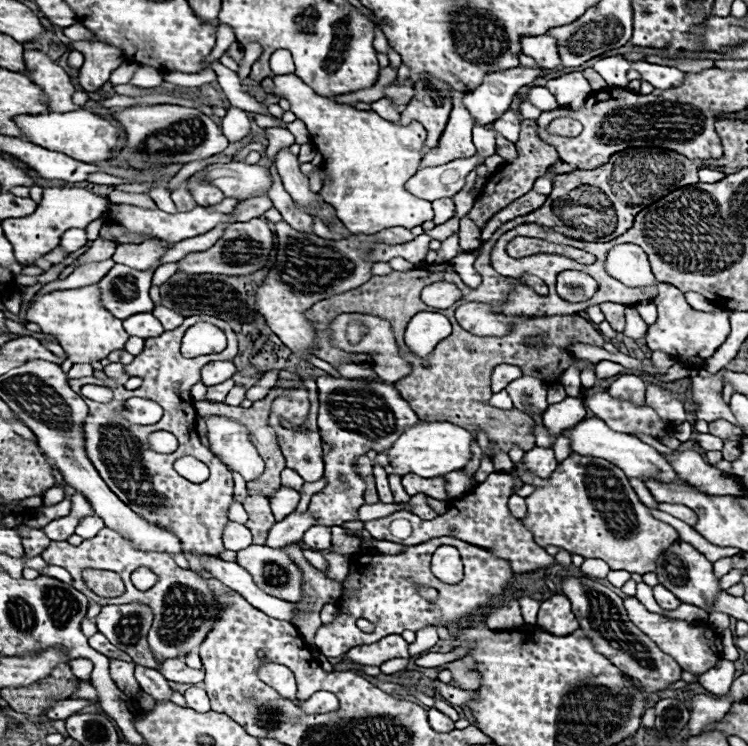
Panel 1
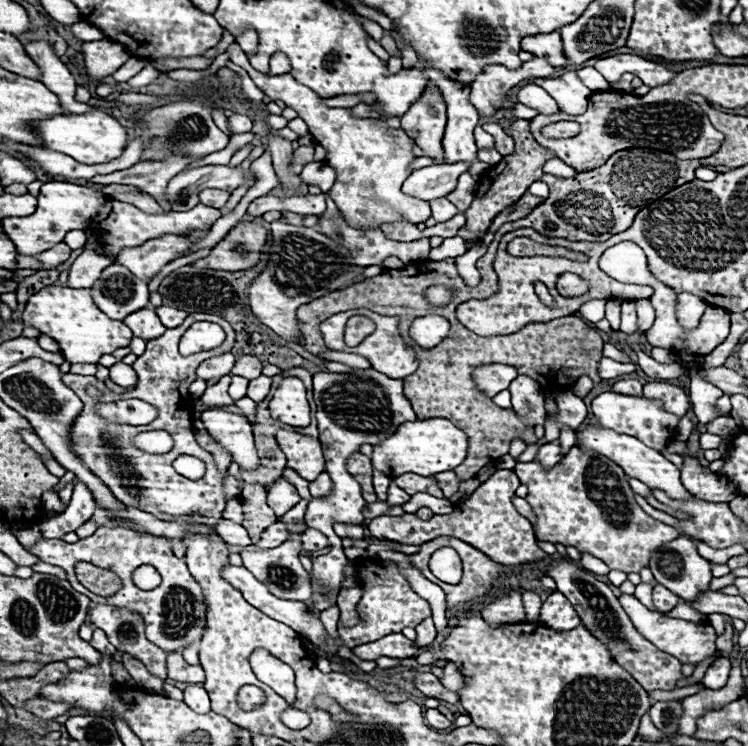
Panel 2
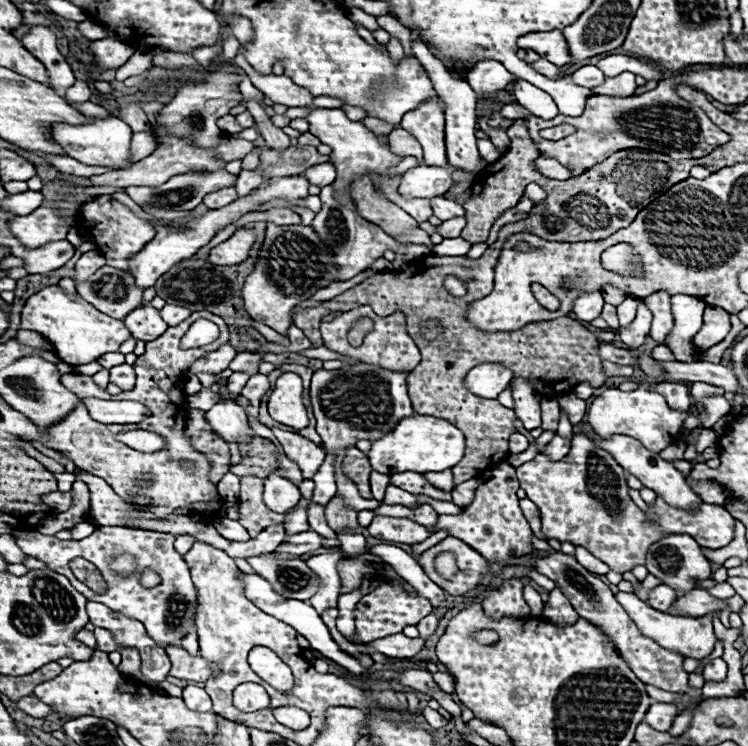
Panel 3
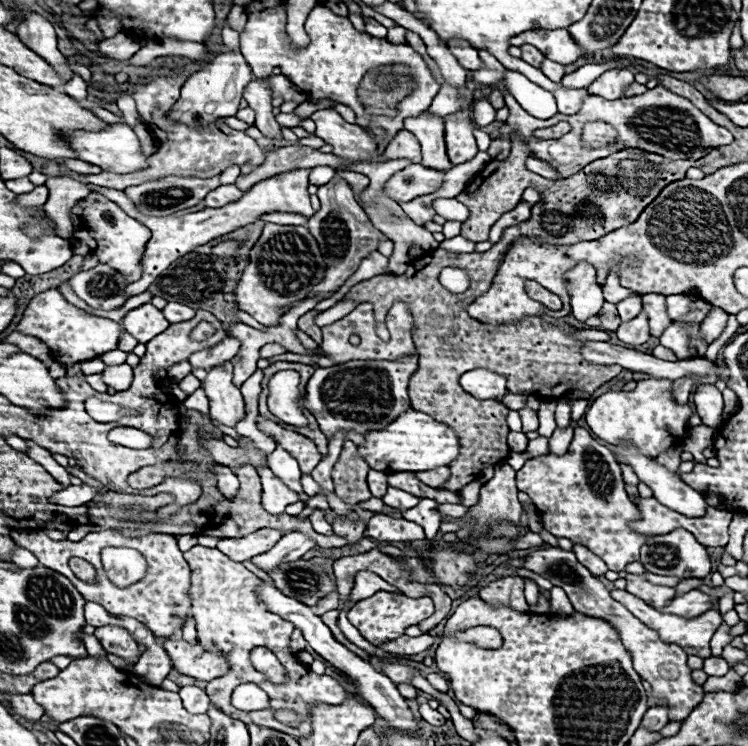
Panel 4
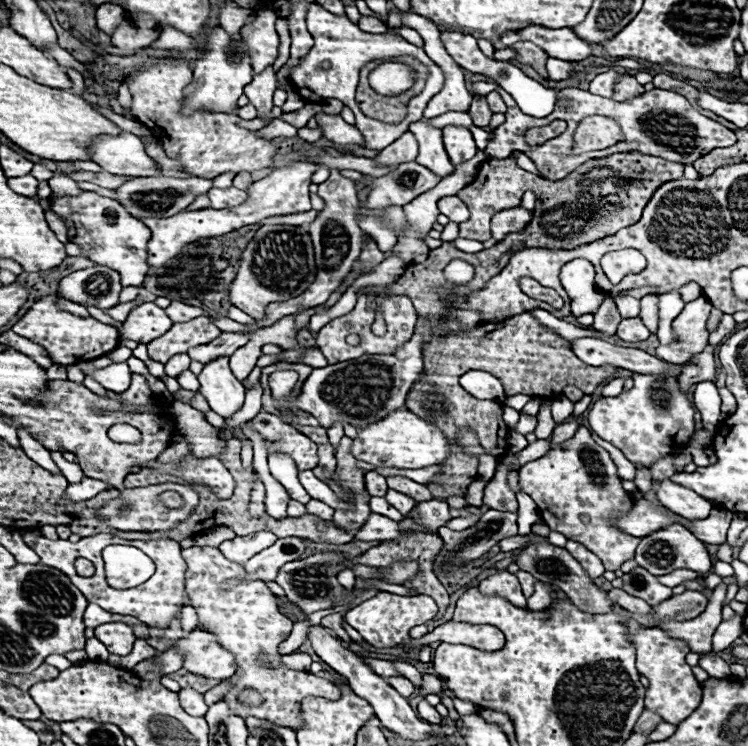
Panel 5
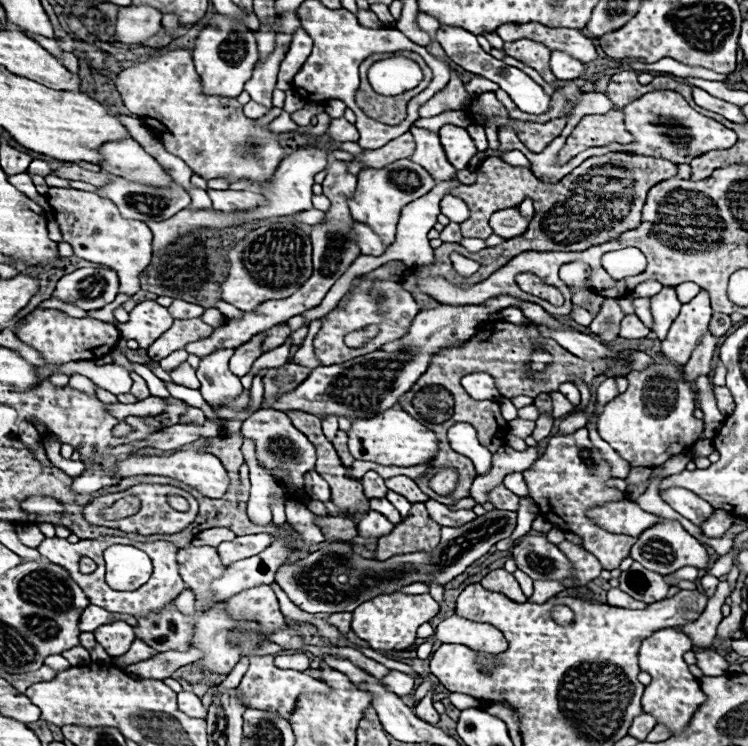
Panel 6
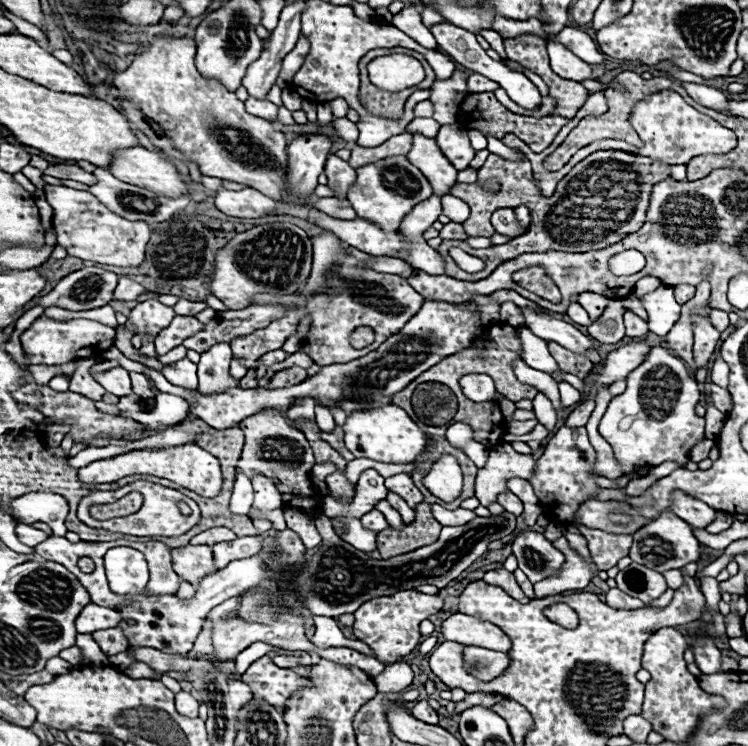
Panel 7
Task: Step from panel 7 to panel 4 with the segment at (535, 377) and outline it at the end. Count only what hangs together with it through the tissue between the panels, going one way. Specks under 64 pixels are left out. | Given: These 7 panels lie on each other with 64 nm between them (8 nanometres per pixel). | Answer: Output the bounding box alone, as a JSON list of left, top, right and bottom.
[554,402,572,428]

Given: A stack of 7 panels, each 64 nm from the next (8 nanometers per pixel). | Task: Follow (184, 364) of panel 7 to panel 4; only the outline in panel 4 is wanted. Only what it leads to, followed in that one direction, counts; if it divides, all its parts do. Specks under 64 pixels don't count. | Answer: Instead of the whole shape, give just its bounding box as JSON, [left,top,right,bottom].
[178,374,202,394]

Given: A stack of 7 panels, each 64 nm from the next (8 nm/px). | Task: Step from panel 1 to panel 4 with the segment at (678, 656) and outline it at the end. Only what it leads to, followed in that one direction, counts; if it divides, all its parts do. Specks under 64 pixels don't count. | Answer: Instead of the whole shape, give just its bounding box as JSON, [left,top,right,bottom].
[610,588,722,658]

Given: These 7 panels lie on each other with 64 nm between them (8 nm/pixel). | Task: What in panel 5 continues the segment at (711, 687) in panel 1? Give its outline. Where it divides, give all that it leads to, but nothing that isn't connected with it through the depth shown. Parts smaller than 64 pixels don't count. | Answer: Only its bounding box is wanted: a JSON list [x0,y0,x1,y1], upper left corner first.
[698,652,730,678]

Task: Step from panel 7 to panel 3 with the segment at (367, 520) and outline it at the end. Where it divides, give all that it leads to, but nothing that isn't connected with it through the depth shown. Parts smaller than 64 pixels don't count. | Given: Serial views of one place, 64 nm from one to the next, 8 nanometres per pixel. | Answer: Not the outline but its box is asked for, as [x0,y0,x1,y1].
[368,516,430,544]

